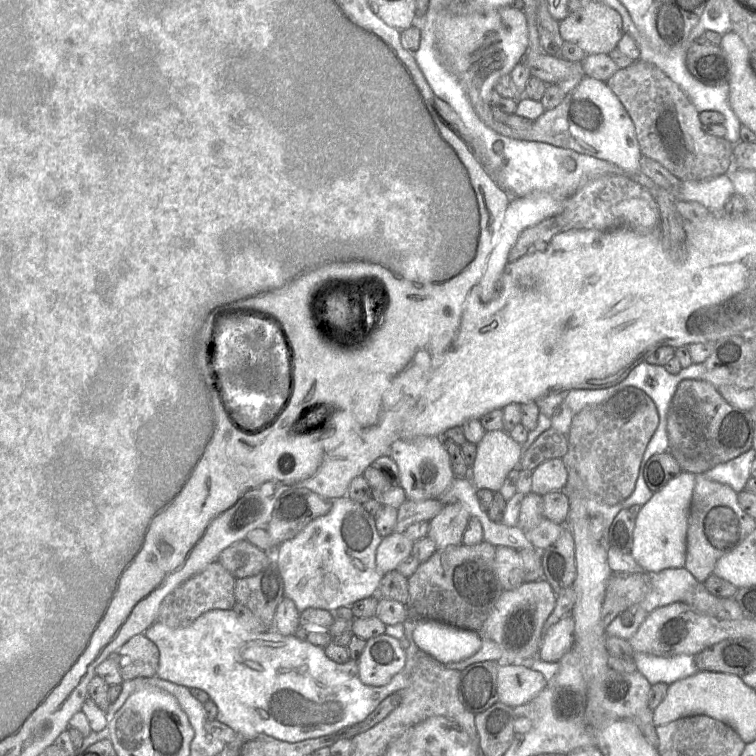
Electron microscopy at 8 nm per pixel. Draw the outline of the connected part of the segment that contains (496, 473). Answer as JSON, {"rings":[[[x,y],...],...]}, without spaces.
{"rings":[[[504,430],[486,431],[476,444],[475,461],[470,468],[470,480],[477,489],[499,492],[506,475],[518,468],[521,444]]]}

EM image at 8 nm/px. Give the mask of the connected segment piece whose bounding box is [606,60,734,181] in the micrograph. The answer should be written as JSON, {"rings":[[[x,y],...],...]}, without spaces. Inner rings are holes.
{"rings":[[[637,60],[627,68],[620,68],[606,84],[618,97],[631,117],[643,156],[657,161],[681,181],[711,179],[725,174],[731,169],[734,144],[724,137],[708,135],[702,130],[699,112],[689,97],[657,66],[643,60]]]}

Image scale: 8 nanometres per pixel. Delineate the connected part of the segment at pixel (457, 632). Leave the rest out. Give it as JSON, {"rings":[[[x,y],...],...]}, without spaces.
{"rings":[[[415,620],[412,638],[421,651],[441,663],[464,660],[482,645],[479,632],[461,630],[433,620]]]}

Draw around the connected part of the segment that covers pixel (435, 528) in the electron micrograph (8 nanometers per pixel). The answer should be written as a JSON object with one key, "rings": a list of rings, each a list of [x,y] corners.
{"rings":[[[461,503],[445,504],[429,521],[427,536],[434,541],[436,550],[462,543],[469,518],[470,514]]]}

